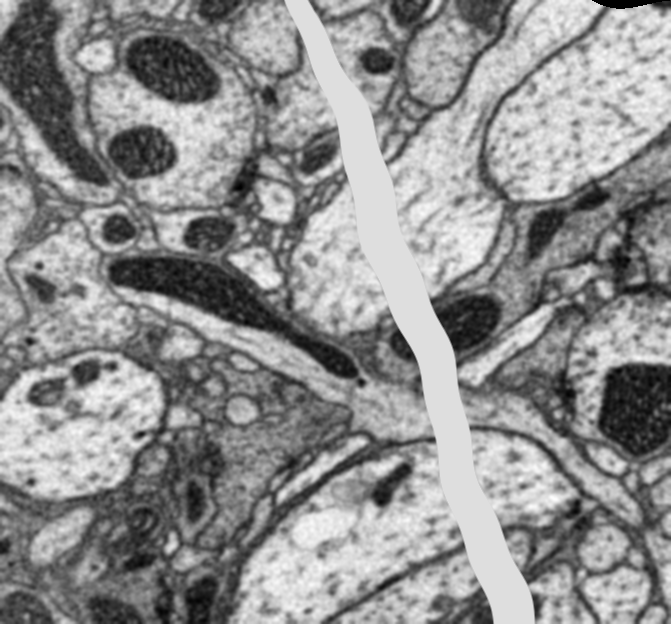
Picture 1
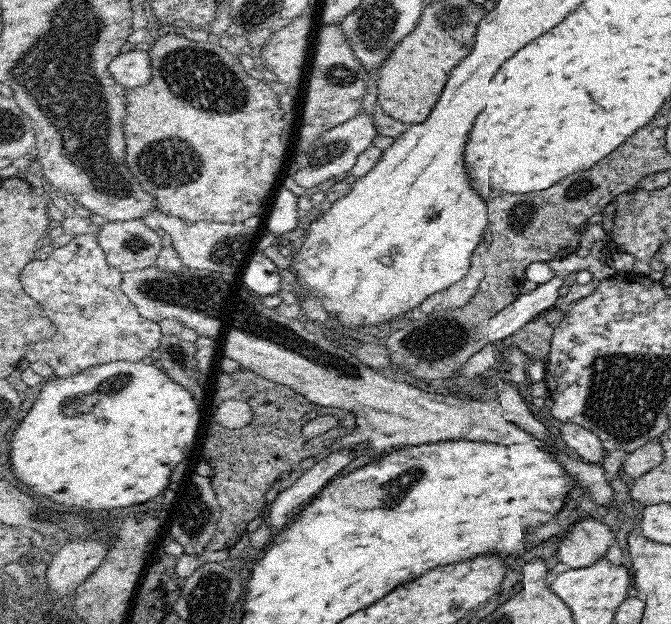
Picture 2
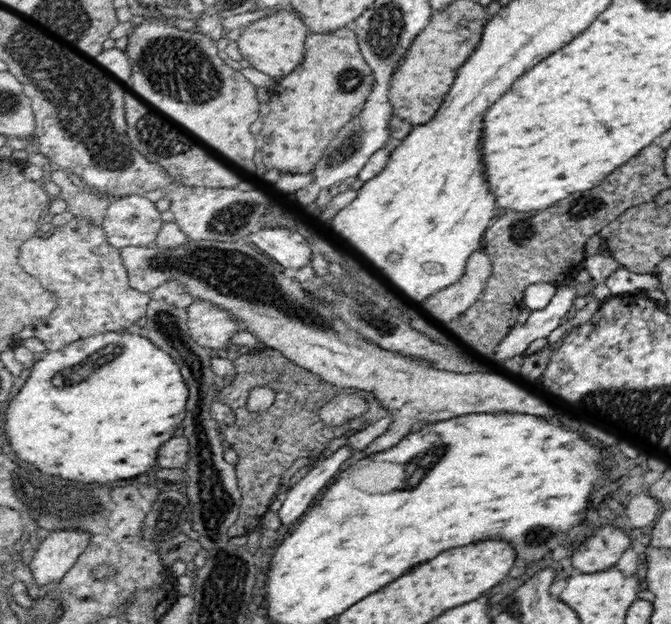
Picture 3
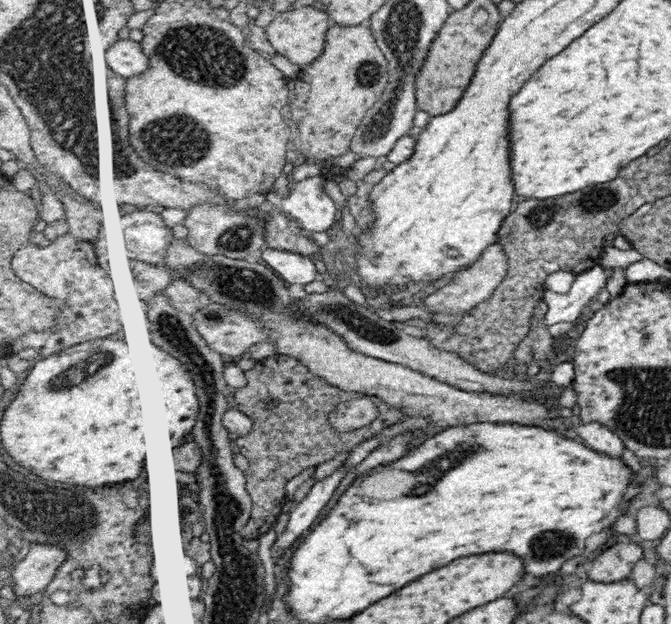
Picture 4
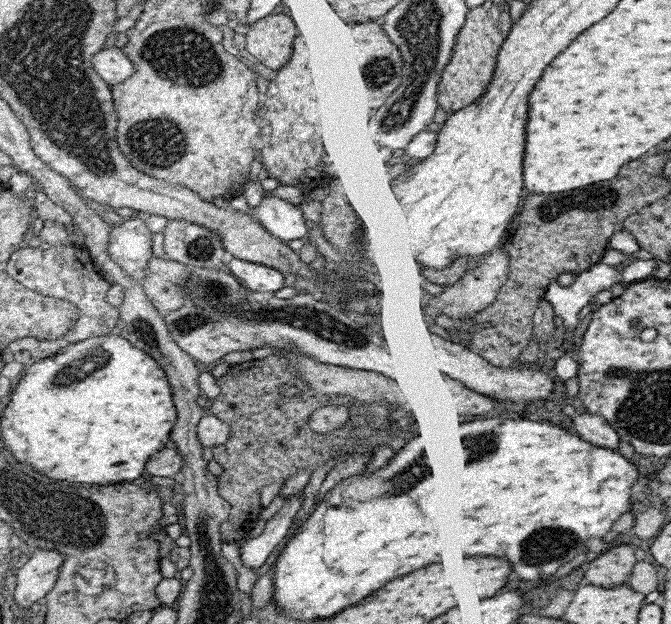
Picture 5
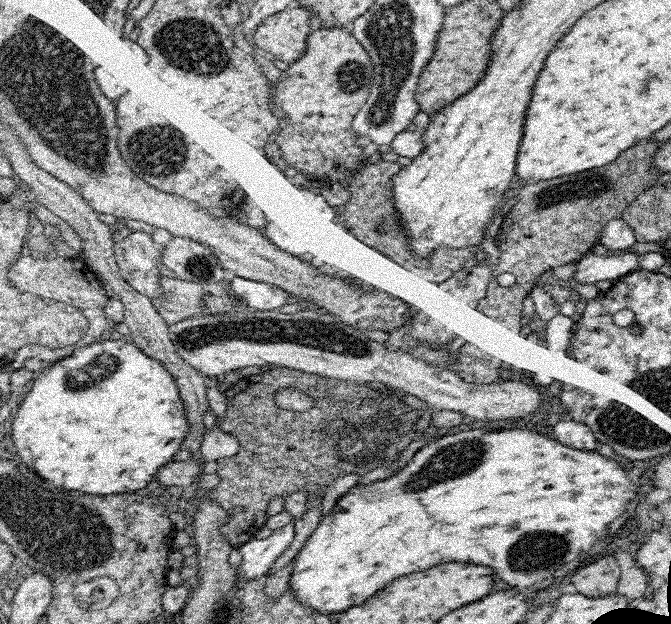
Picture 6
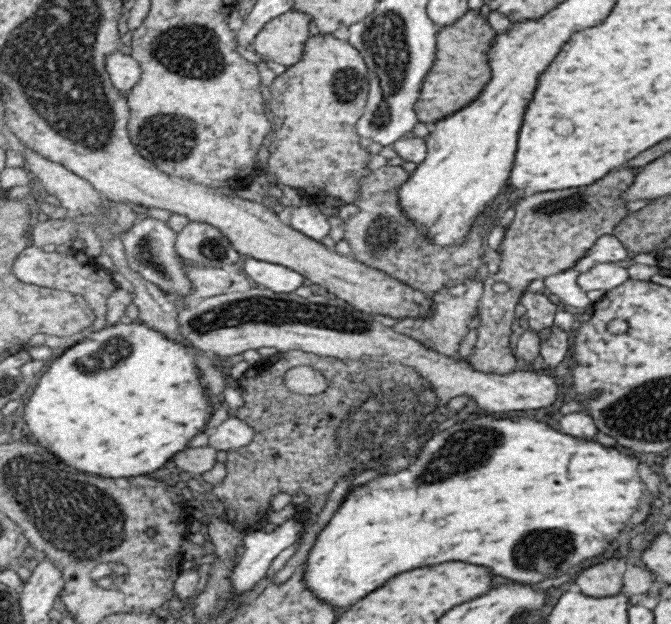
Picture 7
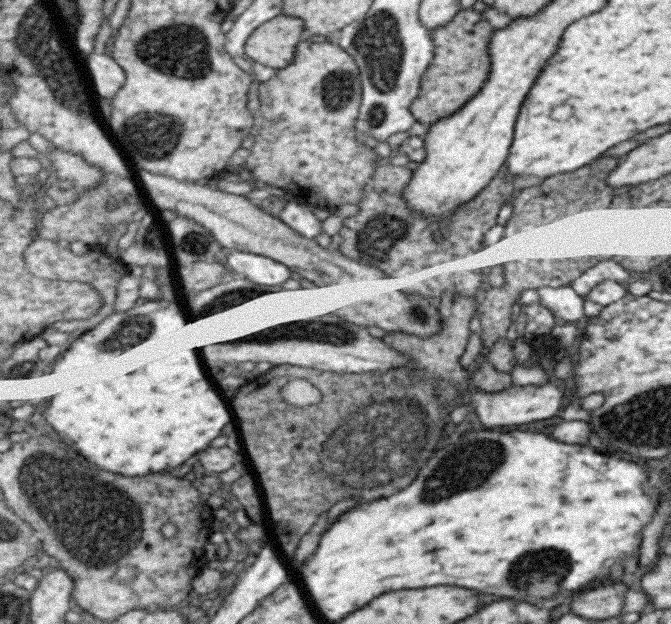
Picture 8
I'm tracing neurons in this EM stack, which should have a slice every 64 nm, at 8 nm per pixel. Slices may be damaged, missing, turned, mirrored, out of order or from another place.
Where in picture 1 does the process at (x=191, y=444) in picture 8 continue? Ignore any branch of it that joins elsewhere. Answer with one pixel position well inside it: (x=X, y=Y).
(x=66, y=430)

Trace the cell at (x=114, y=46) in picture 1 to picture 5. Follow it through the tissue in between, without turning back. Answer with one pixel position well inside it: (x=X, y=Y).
(x=113, y=65)

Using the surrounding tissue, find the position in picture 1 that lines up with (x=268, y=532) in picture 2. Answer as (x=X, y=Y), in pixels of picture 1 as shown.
(x=264, y=528)

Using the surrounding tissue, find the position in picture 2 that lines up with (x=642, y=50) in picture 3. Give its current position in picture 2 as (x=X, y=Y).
(x=636, y=29)

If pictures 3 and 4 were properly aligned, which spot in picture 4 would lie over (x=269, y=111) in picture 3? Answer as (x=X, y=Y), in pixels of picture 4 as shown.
(x=296, y=97)

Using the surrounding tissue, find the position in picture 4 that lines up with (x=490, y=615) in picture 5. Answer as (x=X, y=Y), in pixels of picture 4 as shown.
(x=500, y=614)

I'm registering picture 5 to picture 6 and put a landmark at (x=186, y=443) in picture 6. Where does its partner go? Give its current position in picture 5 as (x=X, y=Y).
(x=182, y=432)

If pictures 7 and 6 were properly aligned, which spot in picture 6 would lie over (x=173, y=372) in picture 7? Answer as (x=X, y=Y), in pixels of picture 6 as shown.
(x=163, y=387)

